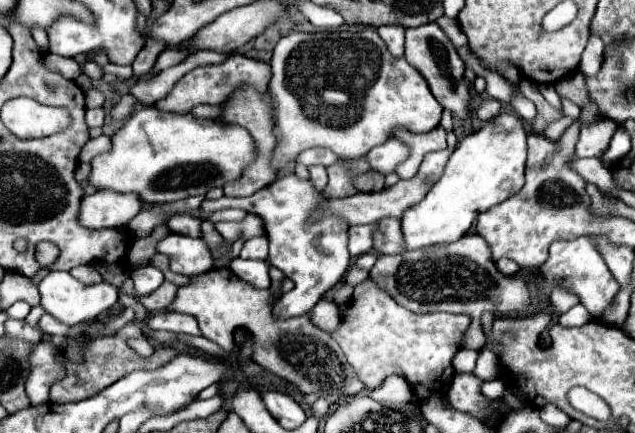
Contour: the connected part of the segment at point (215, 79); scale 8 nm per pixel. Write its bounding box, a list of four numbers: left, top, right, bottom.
[154,53,270,113]

